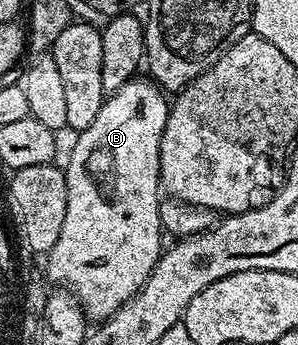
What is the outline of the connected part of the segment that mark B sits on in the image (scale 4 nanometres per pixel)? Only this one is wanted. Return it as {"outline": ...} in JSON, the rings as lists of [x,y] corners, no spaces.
{"outline":[[[136,78],[125,82],[125,86],[121,86],[121,90],[110,93],[104,99],[101,110],[97,113],[97,118],[91,125],[85,126],[83,132],[78,133],[74,137],[75,145],[71,148],[71,153],[67,156],[67,164],[63,168],[65,174],[65,186],[67,187],[67,201],[65,202],[65,222],[61,225],[61,235],[57,238],[57,242],[46,253],[47,260],[47,276],[51,280],[60,280],[62,287],[66,291],[72,293],[79,305],[83,307],[83,315],[91,322],[102,322],[108,320],[111,315],[121,306],[125,306],[125,302],[129,302],[141,290],[141,286],[145,286],[145,282],[149,278],[149,274],[153,274],[153,266],[157,266],[159,257],[165,251],[165,243],[163,244],[163,236],[165,237],[165,229],[161,218],[159,217],[159,202],[161,199],[161,181],[159,179],[159,151],[161,150],[161,138],[165,130],[165,122],[167,121],[167,113],[169,111],[169,100],[162,88],[150,78]]]}

